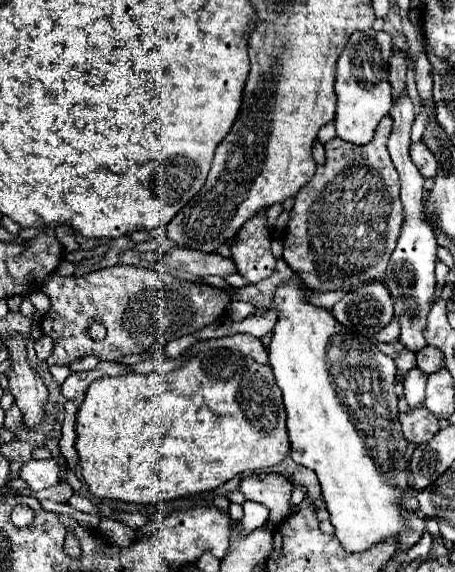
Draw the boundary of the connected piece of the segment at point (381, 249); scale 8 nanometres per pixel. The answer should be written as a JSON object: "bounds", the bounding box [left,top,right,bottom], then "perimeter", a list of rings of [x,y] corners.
{"bounds":[284,116,404,292],"perimeter":[[[384,116],[384,120],[380,120],[376,132],[374,132],[374,140],[364,146],[364,148],[356,148],[352,144],[344,144],[342,140],[330,140],[324,148],[326,148],[326,164],[324,166],[318,166],[316,168],[316,174],[314,178],[294,196],[294,206],[292,206],[292,216],[288,220],[288,226],[284,230],[284,262],[302,278],[304,286],[312,292],[332,292],[332,290],[346,290],[346,292],[352,292],[352,290],[358,290],[360,286],[368,284],[368,282],[384,282],[384,276],[386,276],[386,266],[388,266],[388,260],[396,248],[396,240],[400,236],[400,230],[402,230],[402,222],[404,222],[404,212],[402,212],[402,202],[400,202],[400,180],[396,176],[396,168],[392,168],[392,160],[388,156],[388,150],[386,150],[386,142],[388,142],[388,136],[392,132],[392,118],[390,116]]]}

